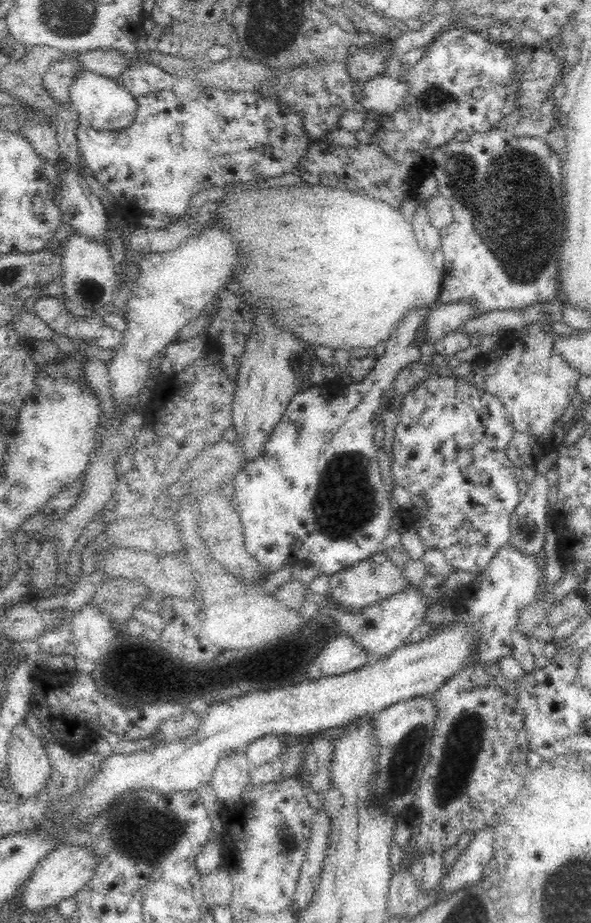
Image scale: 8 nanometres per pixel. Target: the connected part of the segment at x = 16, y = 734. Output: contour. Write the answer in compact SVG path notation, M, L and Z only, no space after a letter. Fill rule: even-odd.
M22 720L22 724L18 724L12 730L12 738L8 742L9 776L6 778L6 782L12 786L14 798L33 797L42 789L49 788L51 764L41 737L36 735L36 732L35 727L28 720Z

